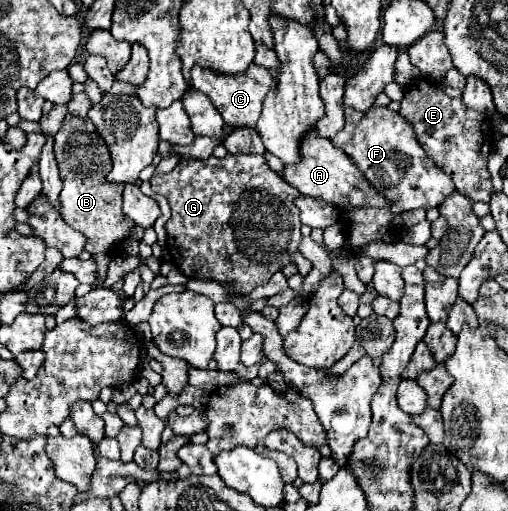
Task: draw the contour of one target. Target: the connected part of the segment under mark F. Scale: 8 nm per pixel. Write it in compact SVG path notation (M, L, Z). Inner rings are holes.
M372 106L362 118L360 112L346 108L346 126L332 138L336 146L340 146L364 172L364 176L376 186L378 192L394 200L394 214L416 210L416 208L434 208L444 202L446 196L454 192L454 182L440 170L432 158L416 142L416 132L406 118L400 118L398 112L390 108Z

